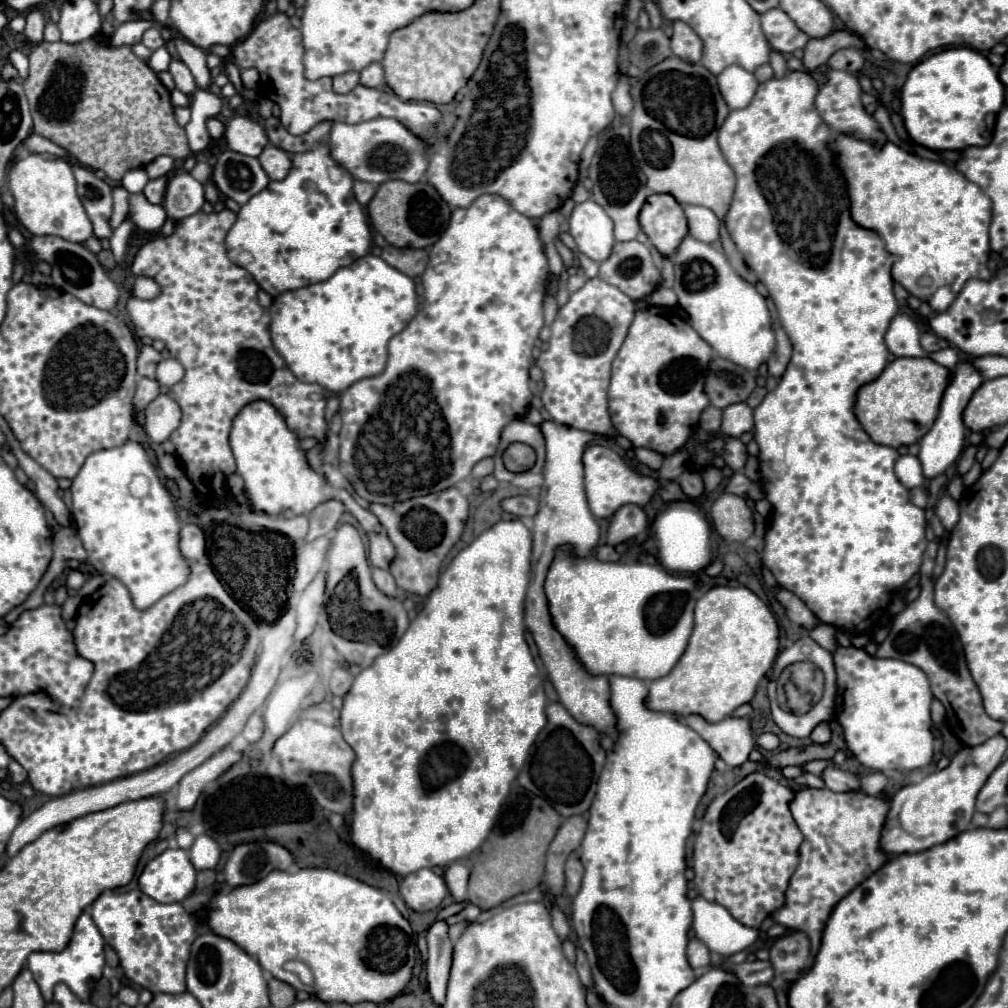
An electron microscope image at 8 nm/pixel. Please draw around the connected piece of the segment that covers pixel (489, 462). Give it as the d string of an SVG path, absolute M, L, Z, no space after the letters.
M487 457L487 459L479 461L479 463L473 467L471 477L475 477L475 479L483 479L483 477L487 477L487 475L491 475L491 473L493 473L493 459Z

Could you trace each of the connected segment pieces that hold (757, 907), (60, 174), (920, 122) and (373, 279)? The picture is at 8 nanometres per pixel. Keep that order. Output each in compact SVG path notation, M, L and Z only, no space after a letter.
M751 773L729 791L715 797L703 815L701 831L697 833L693 847L693 871L695 871L693 883L701 897L723 905L739 923L747 927L759 927L769 913L773 913L779 905L783 905L787 881L795 871L795 865L799 863L797 849L803 841L803 835L799 833L799 827L795 825L787 809L787 801L791 801L791 797L793 791L789 787L779 785L765 773Z
M27 155L7 171L7 185L15 197L13 213L33 235L57 235L73 243L85 243L93 235L91 221L77 197L73 167L53 155Z
M967 47L945 49L935 53L935 57L931 55L929 59L917 63L909 71L907 81L901 87L901 115L907 133L915 143L935 151L961 151L965 147L987 145L991 141L991 125L987 123L987 117L993 117L1001 111L1003 95L1005 87L985 55Z
M365 255L361 259L357 259L353 265L349 267L341 267L333 277L329 277L327 281L321 281L321 283L313 283L313 285L307 285L307 287L301 287L301 289L295 289L295 291L287 291L287 293L281 293L279 297L273 299L273 305L269 307L269 313L271 313L271 341L273 341L273 347L279 351L279 355L285 359L287 367L295 373L295 377L299 377L299 381L305 381L305 383L317 383L333 393L341 393L343 389L351 387L355 381L361 381L361 379L367 379L367 377L375 377L379 375L383 369L385 369L385 361L387 361L387 343L389 339L403 331L407 327L407 323L415 317L417 313L417 293L415 293L415 283L411 277L407 277L405 273L399 273L397 269L393 269L391 265L387 265L381 257L375 257L375 255Z

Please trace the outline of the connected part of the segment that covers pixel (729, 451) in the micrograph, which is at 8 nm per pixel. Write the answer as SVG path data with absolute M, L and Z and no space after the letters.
M729 437L729 439L727 439L727 445L725 445L723 459L725 459L725 463L727 463L733 471L741 471L741 469L745 467L745 461L747 461L747 449L745 449L745 445L743 445L739 439Z

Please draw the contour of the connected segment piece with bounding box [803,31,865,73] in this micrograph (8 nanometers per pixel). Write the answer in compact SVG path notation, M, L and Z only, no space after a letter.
M837 31L837 33L831 33L829 37L823 37L823 39L811 39L803 51L803 67L807 71L815 73L821 65L825 65L829 61L829 57L835 51L839 51L843 47L863 49L865 45L859 37L851 35L849 31Z

